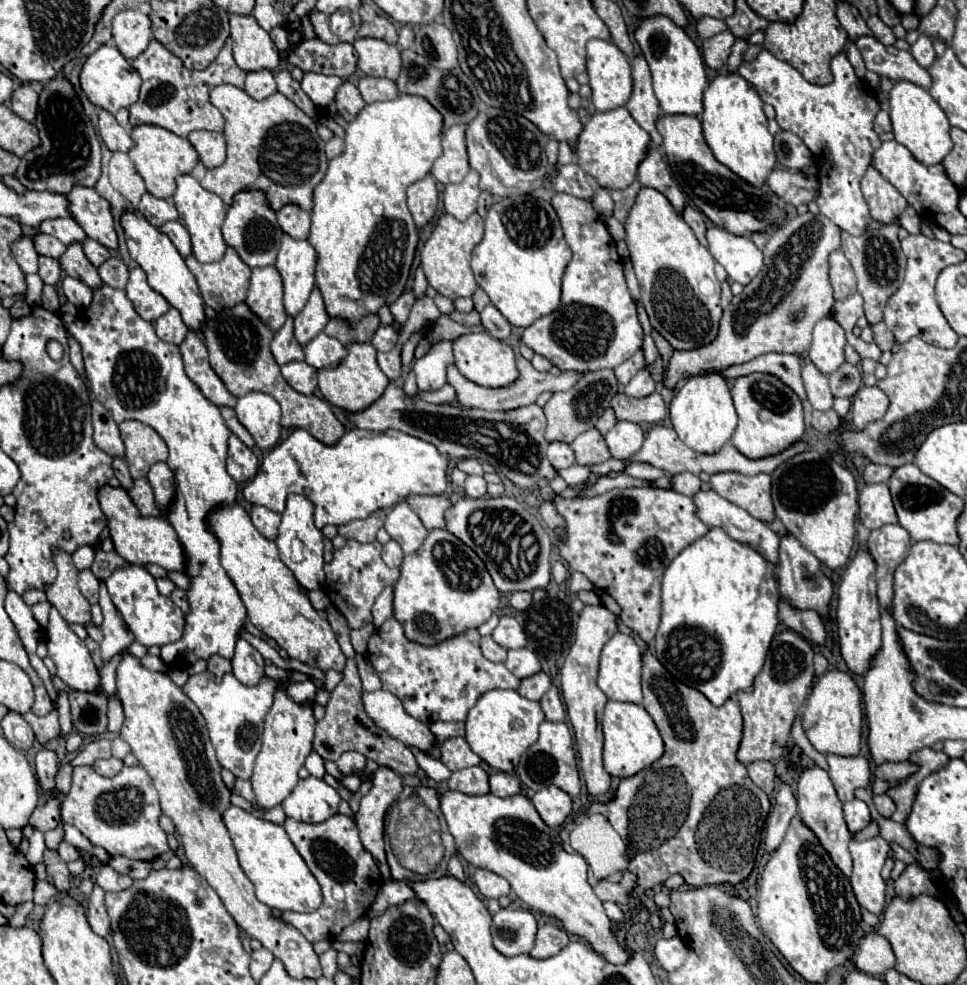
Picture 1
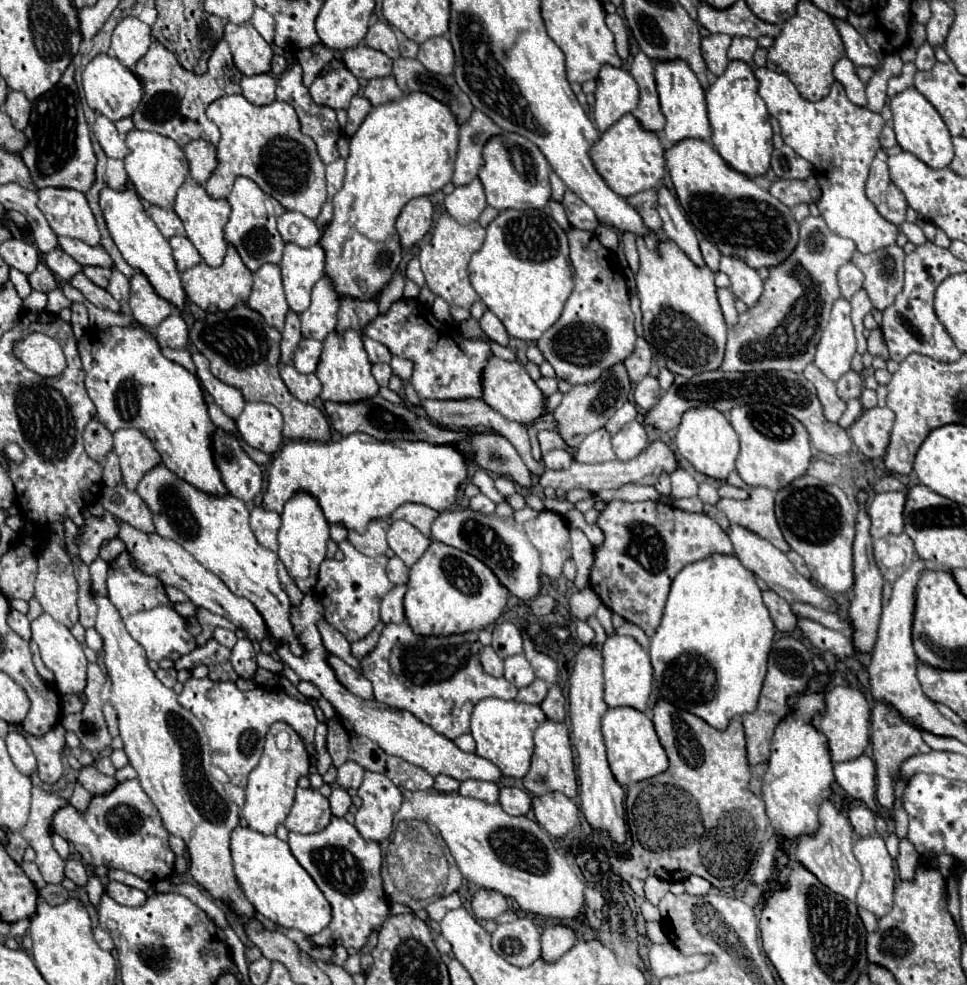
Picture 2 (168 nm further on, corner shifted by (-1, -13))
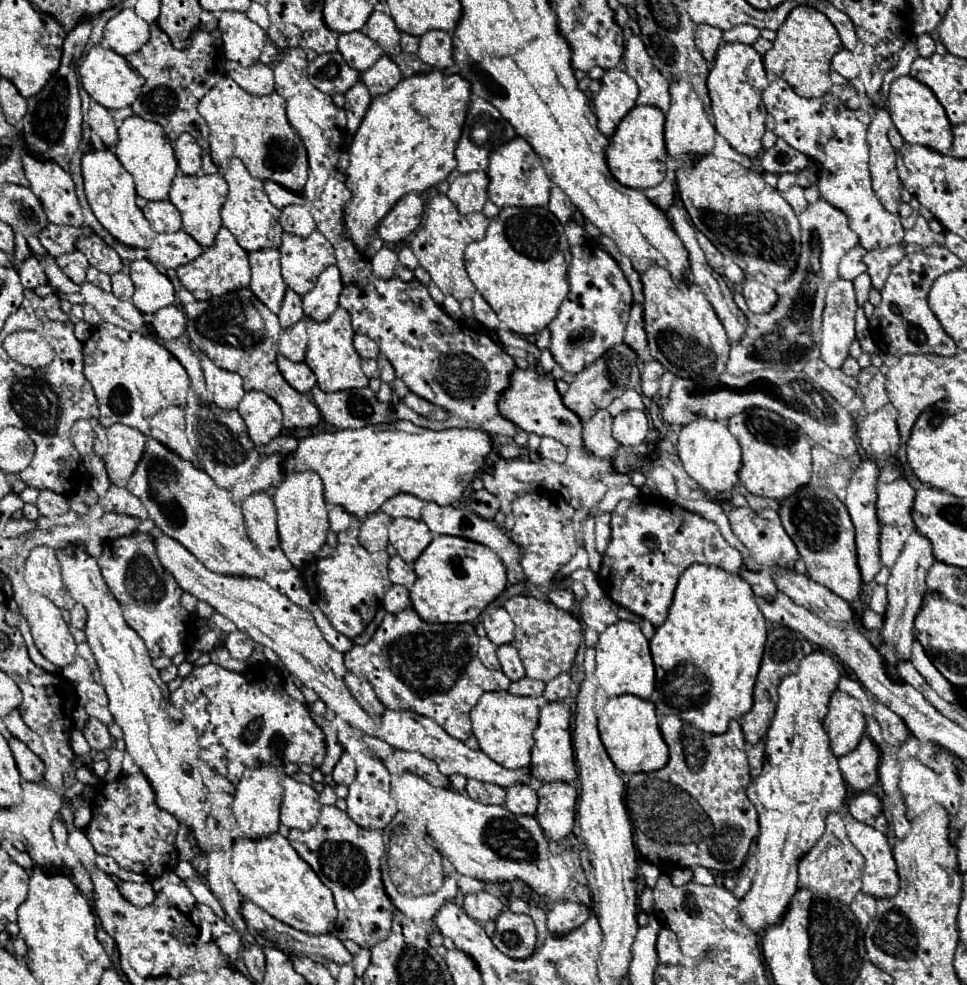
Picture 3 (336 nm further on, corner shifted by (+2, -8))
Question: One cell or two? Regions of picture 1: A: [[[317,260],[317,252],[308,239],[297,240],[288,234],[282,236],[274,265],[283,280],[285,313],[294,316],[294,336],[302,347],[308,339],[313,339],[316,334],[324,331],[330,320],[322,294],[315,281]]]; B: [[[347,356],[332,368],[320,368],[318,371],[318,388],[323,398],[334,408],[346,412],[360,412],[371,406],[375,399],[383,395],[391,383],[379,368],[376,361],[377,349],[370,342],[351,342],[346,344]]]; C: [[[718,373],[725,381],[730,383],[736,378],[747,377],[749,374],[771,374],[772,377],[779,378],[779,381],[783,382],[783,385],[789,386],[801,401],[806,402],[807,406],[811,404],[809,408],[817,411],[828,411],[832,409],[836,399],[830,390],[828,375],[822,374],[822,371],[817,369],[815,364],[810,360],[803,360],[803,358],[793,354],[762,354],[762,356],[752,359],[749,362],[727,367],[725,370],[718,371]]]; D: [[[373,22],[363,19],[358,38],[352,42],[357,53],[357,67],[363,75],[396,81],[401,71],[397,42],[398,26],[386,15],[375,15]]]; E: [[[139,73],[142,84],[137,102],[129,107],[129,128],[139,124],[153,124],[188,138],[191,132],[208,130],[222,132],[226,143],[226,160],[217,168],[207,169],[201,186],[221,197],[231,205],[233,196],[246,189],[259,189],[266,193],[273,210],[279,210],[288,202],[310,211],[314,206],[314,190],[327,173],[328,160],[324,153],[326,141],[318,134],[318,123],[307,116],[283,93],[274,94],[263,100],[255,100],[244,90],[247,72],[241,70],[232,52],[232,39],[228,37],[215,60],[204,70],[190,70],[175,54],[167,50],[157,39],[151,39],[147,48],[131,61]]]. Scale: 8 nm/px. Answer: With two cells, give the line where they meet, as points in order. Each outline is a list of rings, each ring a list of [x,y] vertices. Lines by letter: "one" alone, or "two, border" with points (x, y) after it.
A: two, border (315, 284), (308, 295), (307, 301), (294, 317)
B: one
C: two, border (803, 360), (801, 363), (801, 378), (806, 402)
D: two, border (358, 37), (377, 37), (394, 45)
E: two, border (243, 89), (231, 83), (221, 83), (209, 92), (210, 103), (223, 118), (223, 132)

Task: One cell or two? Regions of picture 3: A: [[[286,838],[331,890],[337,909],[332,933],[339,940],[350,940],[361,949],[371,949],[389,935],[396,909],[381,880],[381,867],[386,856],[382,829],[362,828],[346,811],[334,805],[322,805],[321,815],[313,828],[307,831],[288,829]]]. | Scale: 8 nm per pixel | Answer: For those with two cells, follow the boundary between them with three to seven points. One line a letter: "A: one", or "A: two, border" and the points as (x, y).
A: one

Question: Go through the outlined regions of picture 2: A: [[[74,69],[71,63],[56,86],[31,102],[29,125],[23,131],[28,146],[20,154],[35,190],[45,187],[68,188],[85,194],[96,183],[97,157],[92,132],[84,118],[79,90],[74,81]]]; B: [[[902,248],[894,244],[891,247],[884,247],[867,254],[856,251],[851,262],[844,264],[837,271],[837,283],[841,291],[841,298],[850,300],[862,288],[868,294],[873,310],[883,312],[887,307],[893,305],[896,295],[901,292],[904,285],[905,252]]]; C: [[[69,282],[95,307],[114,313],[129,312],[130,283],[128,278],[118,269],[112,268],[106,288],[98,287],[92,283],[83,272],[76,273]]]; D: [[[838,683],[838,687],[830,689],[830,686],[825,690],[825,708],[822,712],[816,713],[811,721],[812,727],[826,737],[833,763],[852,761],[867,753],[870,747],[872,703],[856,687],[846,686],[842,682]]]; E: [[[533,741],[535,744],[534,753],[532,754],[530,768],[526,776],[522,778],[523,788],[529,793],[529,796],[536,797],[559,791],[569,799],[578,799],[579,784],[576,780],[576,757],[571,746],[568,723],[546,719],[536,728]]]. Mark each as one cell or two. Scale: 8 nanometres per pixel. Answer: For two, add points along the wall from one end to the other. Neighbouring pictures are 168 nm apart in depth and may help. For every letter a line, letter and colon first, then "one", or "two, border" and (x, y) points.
A: one
B: two, border (850, 262), (863, 274), (862, 287)
C: two, border (104, 288), (119, 304), (121, 310)
D: one
E: one

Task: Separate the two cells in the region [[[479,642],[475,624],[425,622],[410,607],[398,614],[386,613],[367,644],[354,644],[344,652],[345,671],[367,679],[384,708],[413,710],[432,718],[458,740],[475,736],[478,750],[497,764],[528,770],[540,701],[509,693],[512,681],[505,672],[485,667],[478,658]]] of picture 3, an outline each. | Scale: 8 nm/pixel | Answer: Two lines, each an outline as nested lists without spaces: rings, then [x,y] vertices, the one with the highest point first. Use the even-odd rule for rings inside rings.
[[[411,607],[398,614],[386,613],[384,620],[367,644],[354,644],[344,652],[345,671],[367,679],[375,689],[376,696],[384,708],[391,710],[408,709],[432,718],[448,734],[458,740],[466,740],[472,735],[470,713],[485,692],[508,691],[511,679],[500,669],[490,669],[477,656],[480,637],[475,624],[435,624],[425,622]]]
[[[508,691],[485,692],[470,713],[472,736],[477,739],[478,750],[504,768],[528,770],[534,746],[532,734],[538,726],[539,704],[538,699],[517,696]]]

